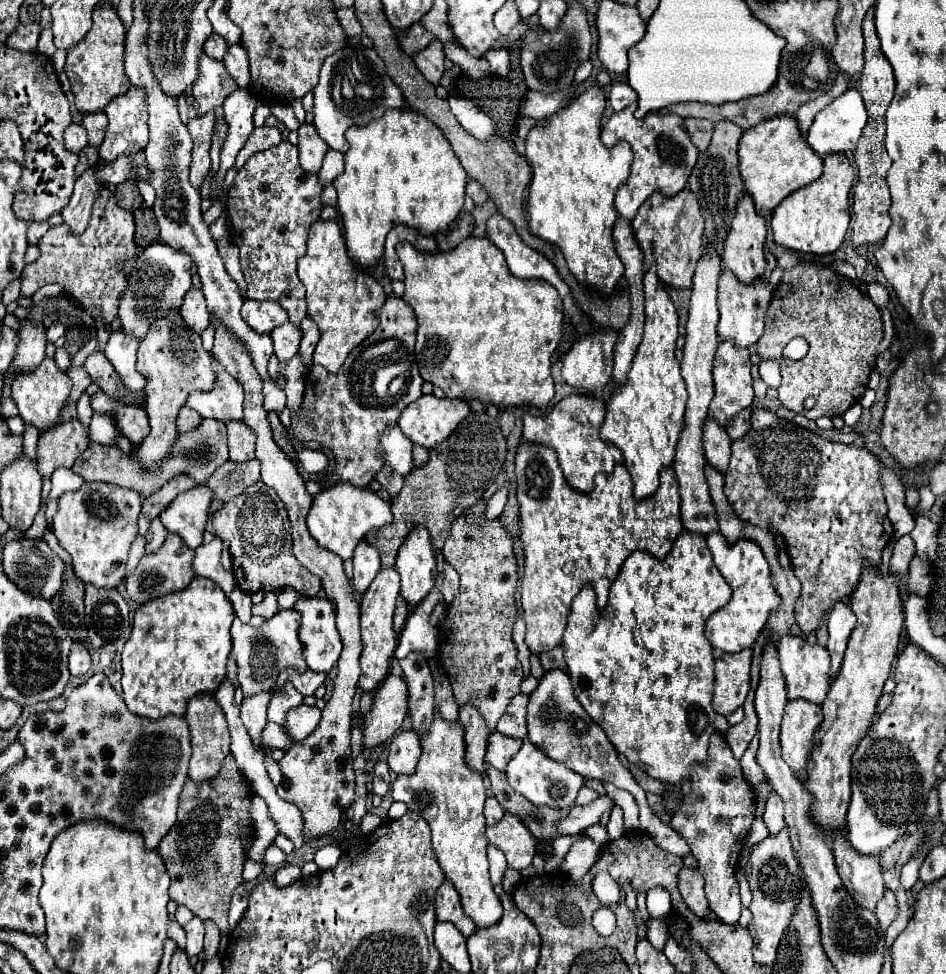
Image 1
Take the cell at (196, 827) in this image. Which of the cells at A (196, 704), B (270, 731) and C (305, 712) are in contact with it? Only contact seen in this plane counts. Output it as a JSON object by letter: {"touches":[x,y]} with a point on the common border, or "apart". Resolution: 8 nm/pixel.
{"A":{"touches":[210,778]},"B":"apart","C":"apart"}

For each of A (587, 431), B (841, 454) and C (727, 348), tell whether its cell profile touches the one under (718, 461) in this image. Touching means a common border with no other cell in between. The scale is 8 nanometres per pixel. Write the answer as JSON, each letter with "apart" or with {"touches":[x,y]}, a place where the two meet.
{"A":"apart","B":{"touches":[729,456]},"C":{"touches":[715,421]}}

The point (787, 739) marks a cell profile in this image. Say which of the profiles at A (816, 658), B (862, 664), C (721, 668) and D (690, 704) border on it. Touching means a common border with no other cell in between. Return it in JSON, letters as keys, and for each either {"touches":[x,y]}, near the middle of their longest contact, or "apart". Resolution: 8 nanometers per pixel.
{"A":{"touches":[806,700]},"B":{"touches":[815,742]},"C":"apart","D":"apart"}

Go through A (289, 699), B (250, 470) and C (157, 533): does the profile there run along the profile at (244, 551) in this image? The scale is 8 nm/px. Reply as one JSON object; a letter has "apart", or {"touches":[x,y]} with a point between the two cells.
{"A":"apart","B":{"touches":[242,491]},"C":"apart"}

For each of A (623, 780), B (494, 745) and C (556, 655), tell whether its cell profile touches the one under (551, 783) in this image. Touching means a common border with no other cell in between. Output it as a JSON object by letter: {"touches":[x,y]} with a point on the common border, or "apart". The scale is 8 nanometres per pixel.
{"A":{"touches":[554,759]},"B":{"touches":[513,756]},"C":"apart"}

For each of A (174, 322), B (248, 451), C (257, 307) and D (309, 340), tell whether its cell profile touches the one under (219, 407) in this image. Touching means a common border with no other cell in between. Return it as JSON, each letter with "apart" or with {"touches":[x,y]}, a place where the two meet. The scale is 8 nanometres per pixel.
{"A":{"touches":[205,390]},"B":{"touches":[234,420]},"C":"apart","D":"apart"}

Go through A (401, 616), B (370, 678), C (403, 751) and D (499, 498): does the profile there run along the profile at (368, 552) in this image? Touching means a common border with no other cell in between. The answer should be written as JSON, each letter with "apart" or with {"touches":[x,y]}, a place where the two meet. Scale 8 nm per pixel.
{"A":"apart","B":{"touches":[372,581]},"C":"apart","D":"apart"}

